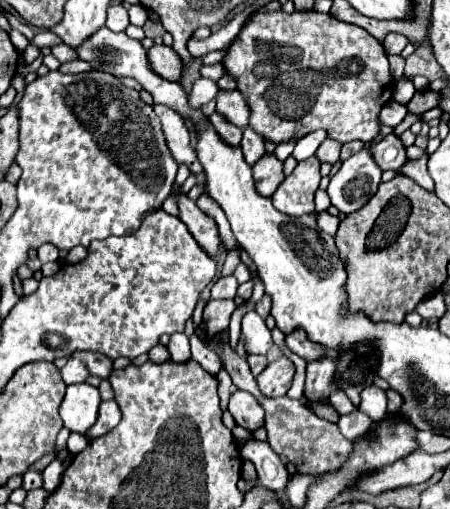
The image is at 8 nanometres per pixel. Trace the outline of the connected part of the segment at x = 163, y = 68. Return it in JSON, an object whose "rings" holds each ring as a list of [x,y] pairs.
{"rings":[[[153,45],[151,49],[147,49],[147,59],[151,61],[151,69],[155,69],[159,77],[167,81],[177,81],[181,77],[183,65],[179,61],[179,55],[175,55],[173,47]]]}

